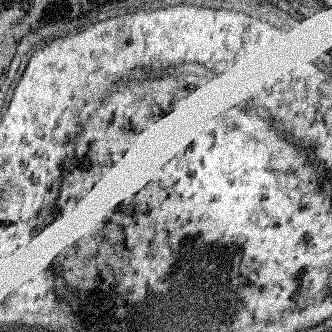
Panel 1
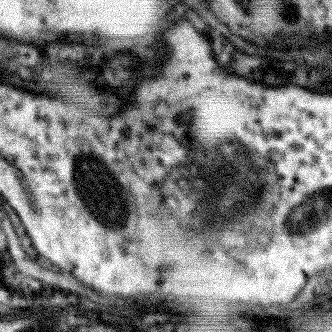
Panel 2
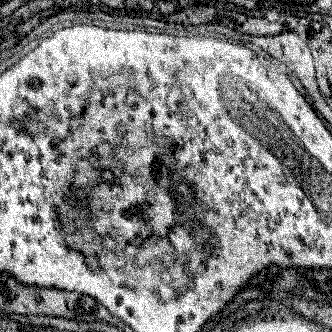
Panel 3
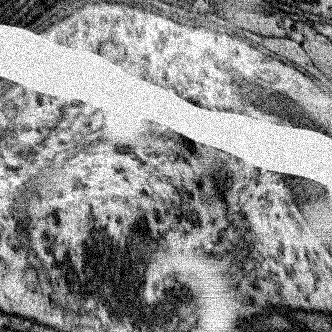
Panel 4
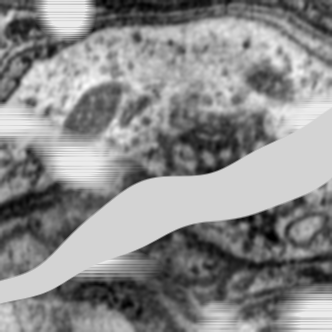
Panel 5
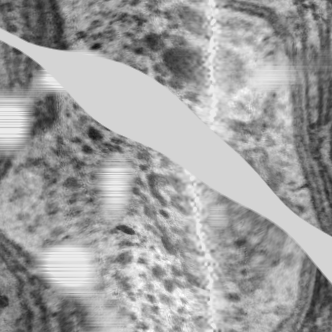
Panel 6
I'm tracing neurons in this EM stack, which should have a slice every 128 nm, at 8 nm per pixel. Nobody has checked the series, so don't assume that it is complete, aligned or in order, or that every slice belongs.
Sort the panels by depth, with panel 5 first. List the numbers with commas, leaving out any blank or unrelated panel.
5, 2, 6, 3, 4, 1

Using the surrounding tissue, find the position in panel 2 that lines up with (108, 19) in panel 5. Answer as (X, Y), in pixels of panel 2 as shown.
(111, 300)

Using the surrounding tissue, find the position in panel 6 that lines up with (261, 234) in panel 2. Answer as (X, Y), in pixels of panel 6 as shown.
(234, 282)

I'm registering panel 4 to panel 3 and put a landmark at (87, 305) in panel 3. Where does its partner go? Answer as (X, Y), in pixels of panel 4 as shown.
(82, 327)

